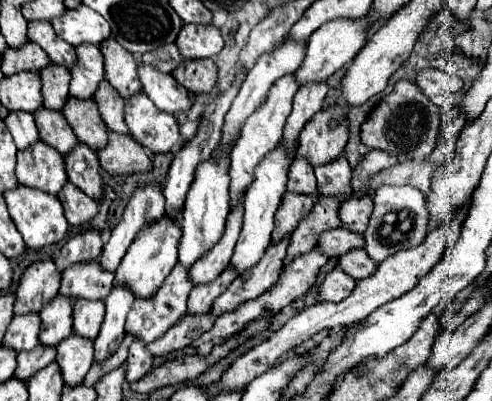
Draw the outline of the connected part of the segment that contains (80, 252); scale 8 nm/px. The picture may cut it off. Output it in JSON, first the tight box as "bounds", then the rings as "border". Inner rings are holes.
{"bounds":[54,229,104,271],"border":[[[88,229],[88,231],[82,231],[80,235],[68,239],[60,251],[60,257],[54,263],[56,263],[58,271],[64,271],[78,263],[90,263],[100,257],[102,247],[104,247],[102,233]]]}

